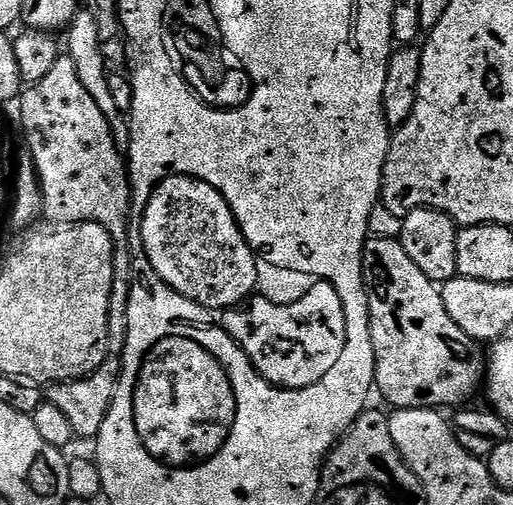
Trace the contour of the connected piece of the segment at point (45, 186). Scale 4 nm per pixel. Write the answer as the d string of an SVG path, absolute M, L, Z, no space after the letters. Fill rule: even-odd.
M60 56L55 61L53 68L39 82L30 83L22 91L18 99L19 122L23 125L23 134L27 137L26 153L31 155L35 162L36 172L39 176L40 188L44 198L44 215L51 217L55 224L78 224L81 222L96 222L109 232L109 236L115 245L115 283L111 293L111 307L109 308L109 328L107 337L109 349L107 359L101 364L97 372L93 372L88 378L78 378L76 382L57 382L48 385L45 390L45 398L50 405L61 408L65 417L69 419L72 435L79 434L87 440L94 439L99 433L101 424L111 407L111 401L115 395L115 389L119 386L119 371L123 368L123 349L127 339L127 305L129 304L129 292L131 291L131 234L127 231L127 221L131 218L131 189L133 183L127 173L124 155L120 147L115 144L115 137L111 135L109 124L93 104L93 96L85 92L85 84L81 84L81 76L77 76L77 68L73 60L66 56Z

